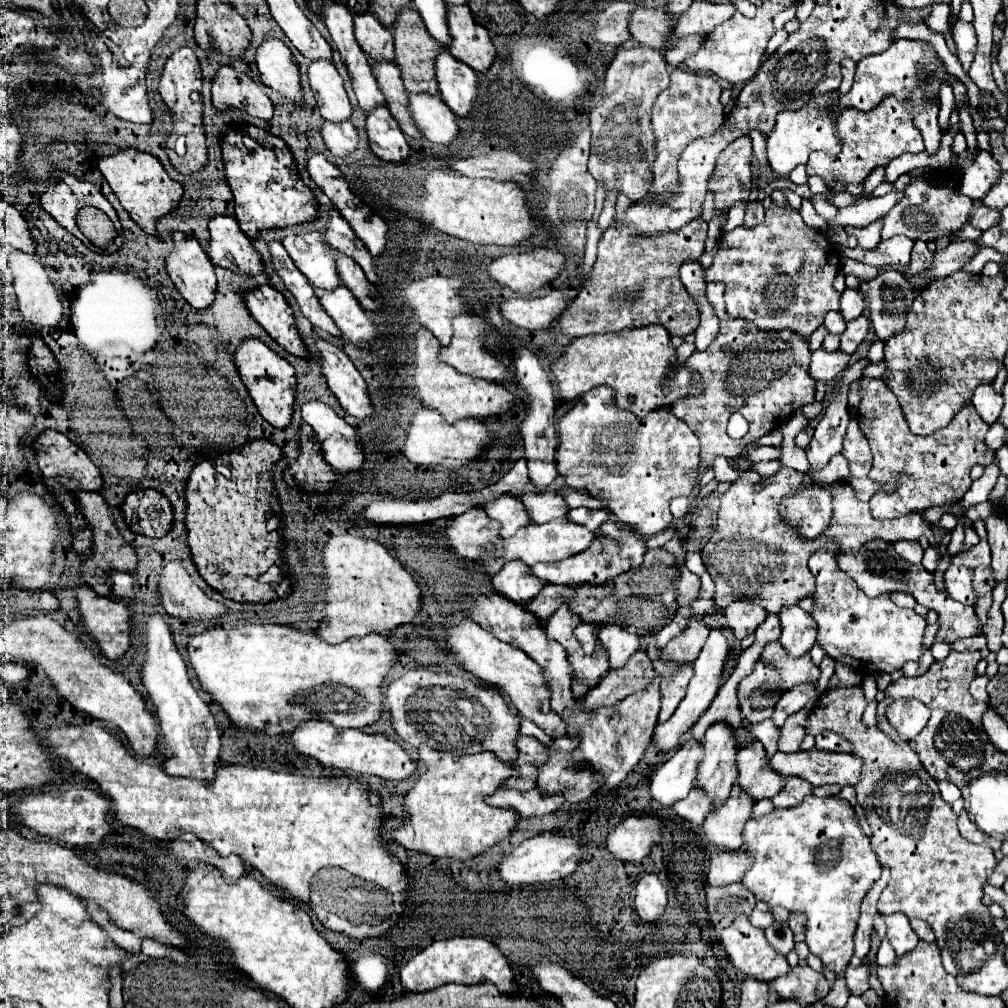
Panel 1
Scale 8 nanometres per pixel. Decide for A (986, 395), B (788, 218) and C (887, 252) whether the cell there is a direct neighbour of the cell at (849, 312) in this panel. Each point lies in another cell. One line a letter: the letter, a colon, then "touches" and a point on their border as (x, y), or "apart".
A: apart
B: touches (839, 301)
C: apart

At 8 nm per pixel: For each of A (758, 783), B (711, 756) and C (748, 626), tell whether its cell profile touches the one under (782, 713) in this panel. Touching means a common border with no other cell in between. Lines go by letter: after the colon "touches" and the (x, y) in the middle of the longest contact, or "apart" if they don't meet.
A: apart
B: apart
C: apart

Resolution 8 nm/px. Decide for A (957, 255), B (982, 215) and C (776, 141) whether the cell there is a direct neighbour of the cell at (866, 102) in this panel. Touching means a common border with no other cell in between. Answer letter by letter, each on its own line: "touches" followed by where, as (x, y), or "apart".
A: apart
B: apart
C: touches (837, 105)

